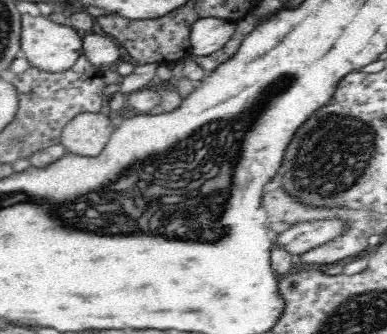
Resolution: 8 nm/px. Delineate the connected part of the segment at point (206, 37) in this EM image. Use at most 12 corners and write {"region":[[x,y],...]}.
{"region":[[197,19],[189,31],[191,53],[223,49],[237,21]]}

